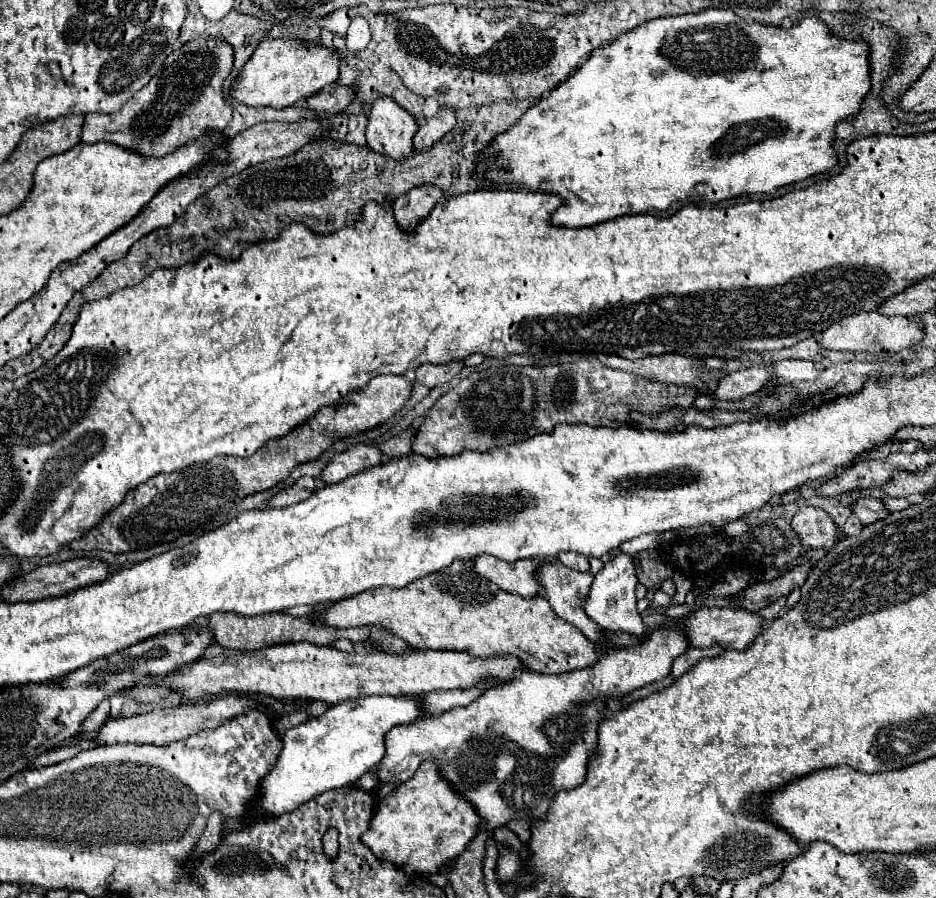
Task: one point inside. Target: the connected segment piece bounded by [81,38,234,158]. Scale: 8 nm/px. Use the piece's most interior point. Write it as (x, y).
(184, 98)

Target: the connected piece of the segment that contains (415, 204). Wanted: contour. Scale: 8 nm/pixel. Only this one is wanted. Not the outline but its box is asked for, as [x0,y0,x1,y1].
[394,186,442,232]

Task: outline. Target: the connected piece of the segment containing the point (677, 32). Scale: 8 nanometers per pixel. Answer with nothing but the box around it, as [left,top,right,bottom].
[478,10,870,228]

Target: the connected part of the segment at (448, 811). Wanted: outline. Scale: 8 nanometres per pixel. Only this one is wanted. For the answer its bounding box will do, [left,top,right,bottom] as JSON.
[360,762,478,874]

